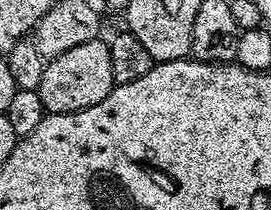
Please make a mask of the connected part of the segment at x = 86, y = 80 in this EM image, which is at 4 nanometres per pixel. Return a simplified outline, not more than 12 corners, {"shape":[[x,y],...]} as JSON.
{"shape":[[110,44],[50,58],[39,94],[47,113],[93,107],[115,88]]}

